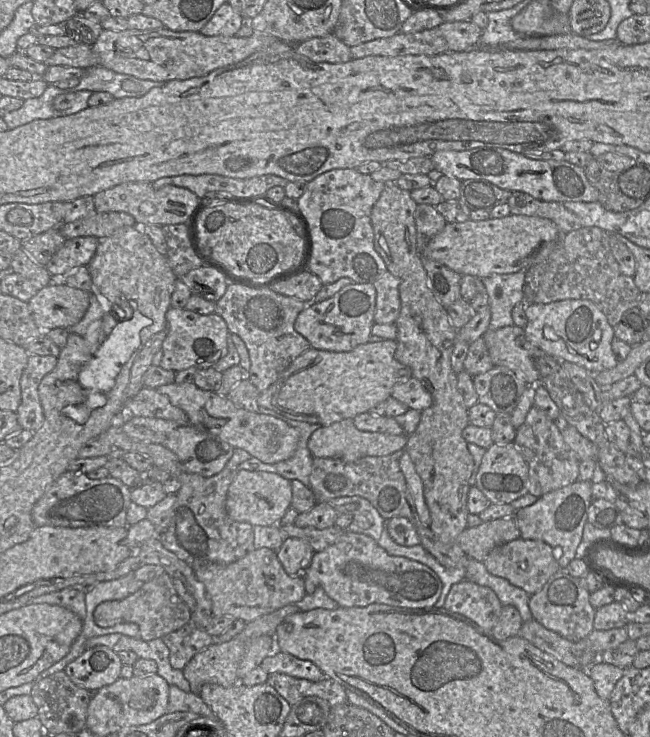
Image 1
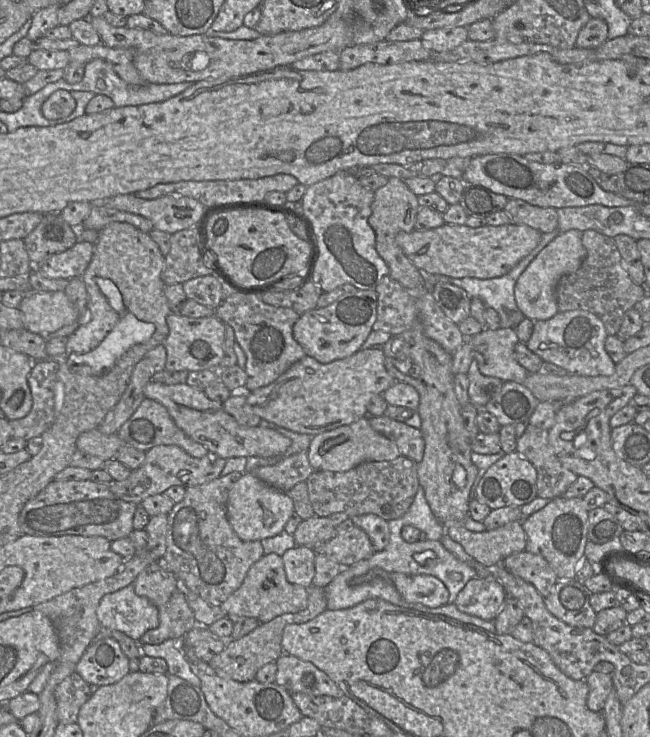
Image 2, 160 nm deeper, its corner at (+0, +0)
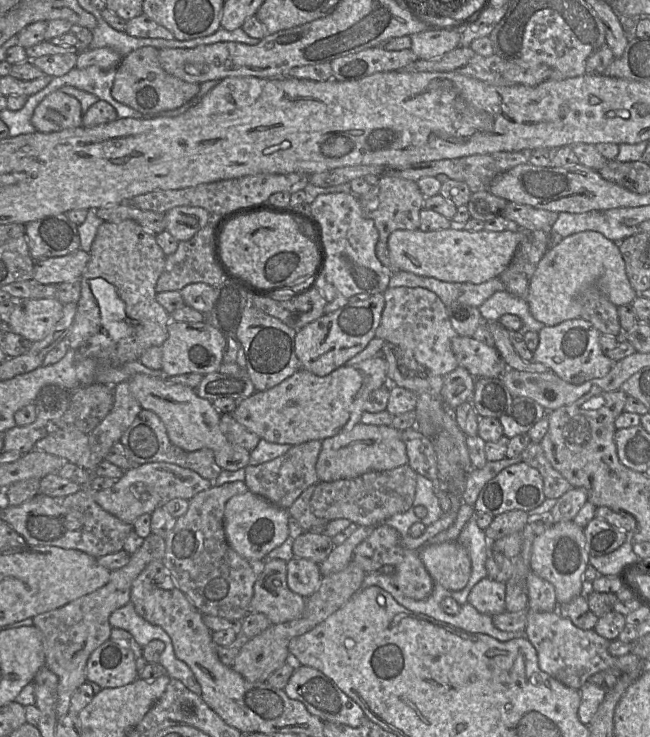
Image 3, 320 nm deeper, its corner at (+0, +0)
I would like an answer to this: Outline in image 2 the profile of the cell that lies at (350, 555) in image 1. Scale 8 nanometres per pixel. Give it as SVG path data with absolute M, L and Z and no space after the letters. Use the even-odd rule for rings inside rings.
M395 572L391 573L389 578L408 604L439 607L448 602L449 592L442 581L435 576Z

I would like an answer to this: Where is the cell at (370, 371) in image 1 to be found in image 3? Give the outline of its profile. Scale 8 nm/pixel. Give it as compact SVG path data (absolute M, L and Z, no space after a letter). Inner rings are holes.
M374 356L352 366L343 365L326 376L317 376L302 368L276 386L255 391L251 396L238 401L232 413L234 419L260 437L271 443L297 445L311 440L324 440L351 430L358 424L364 412L364 403L370 394L386 385L387 362Z

